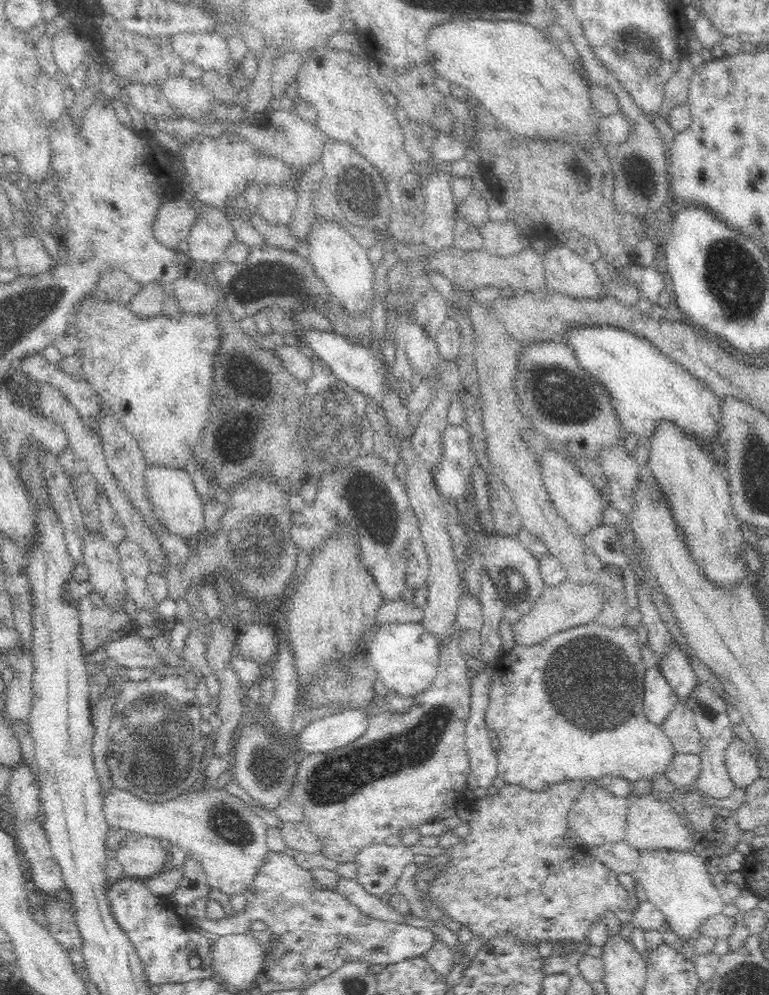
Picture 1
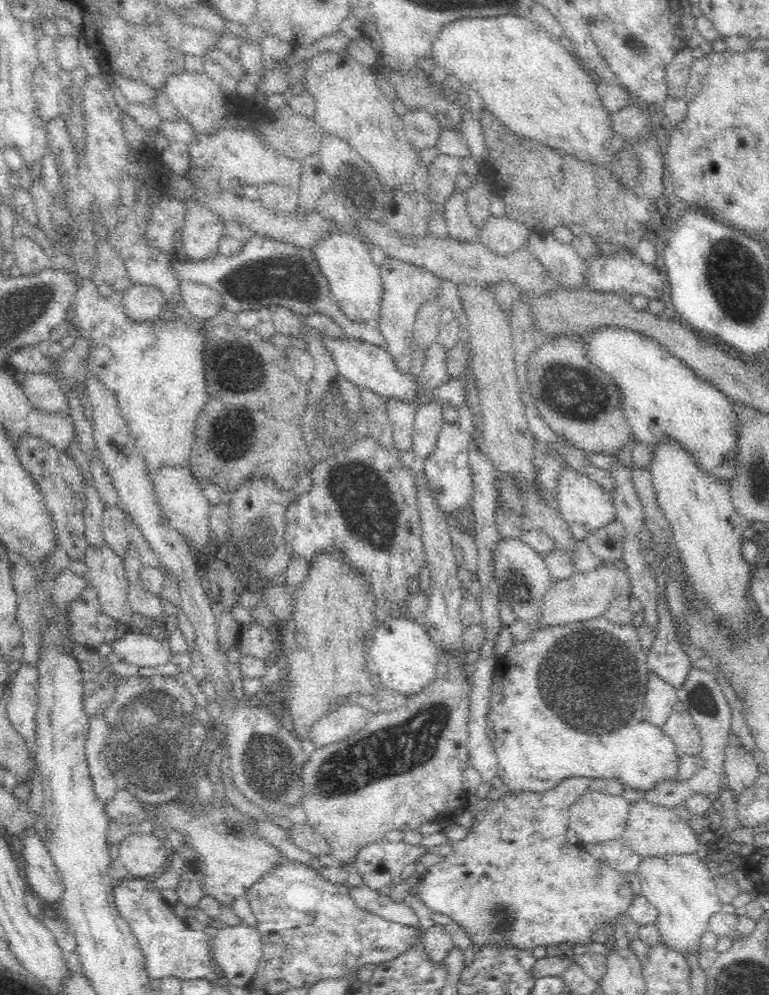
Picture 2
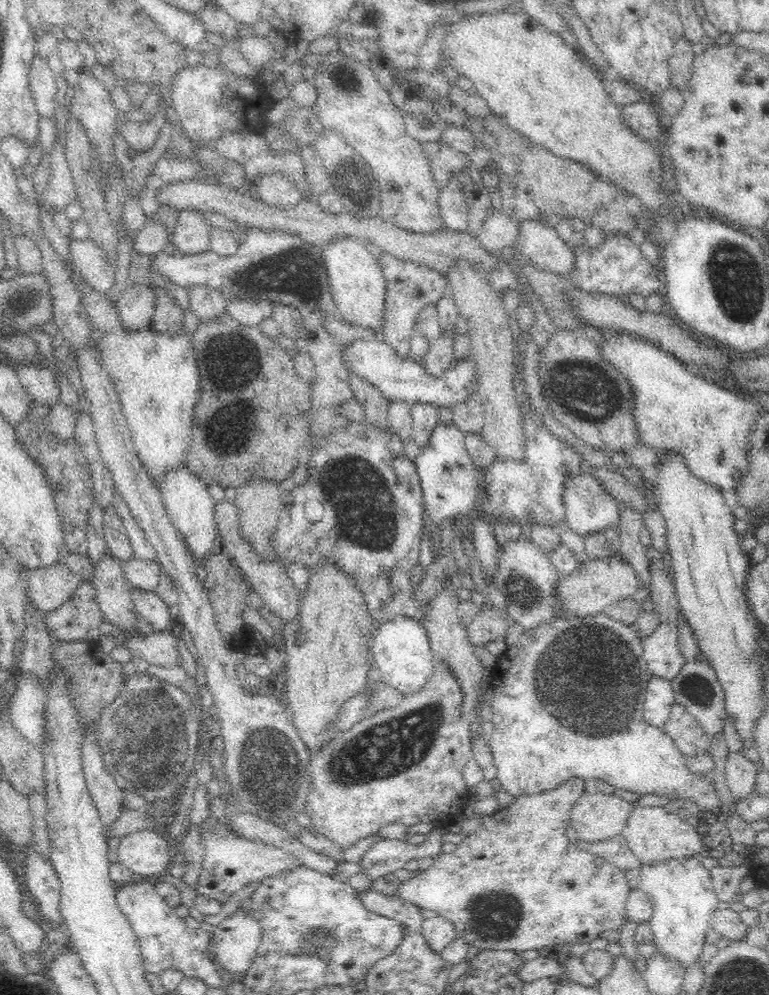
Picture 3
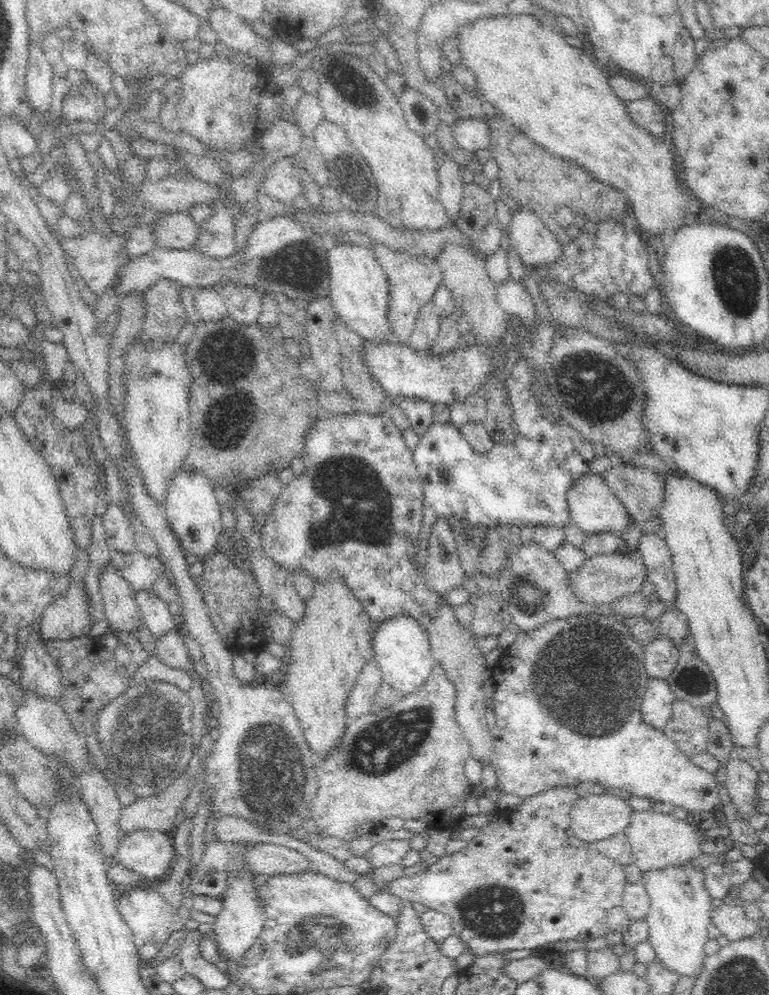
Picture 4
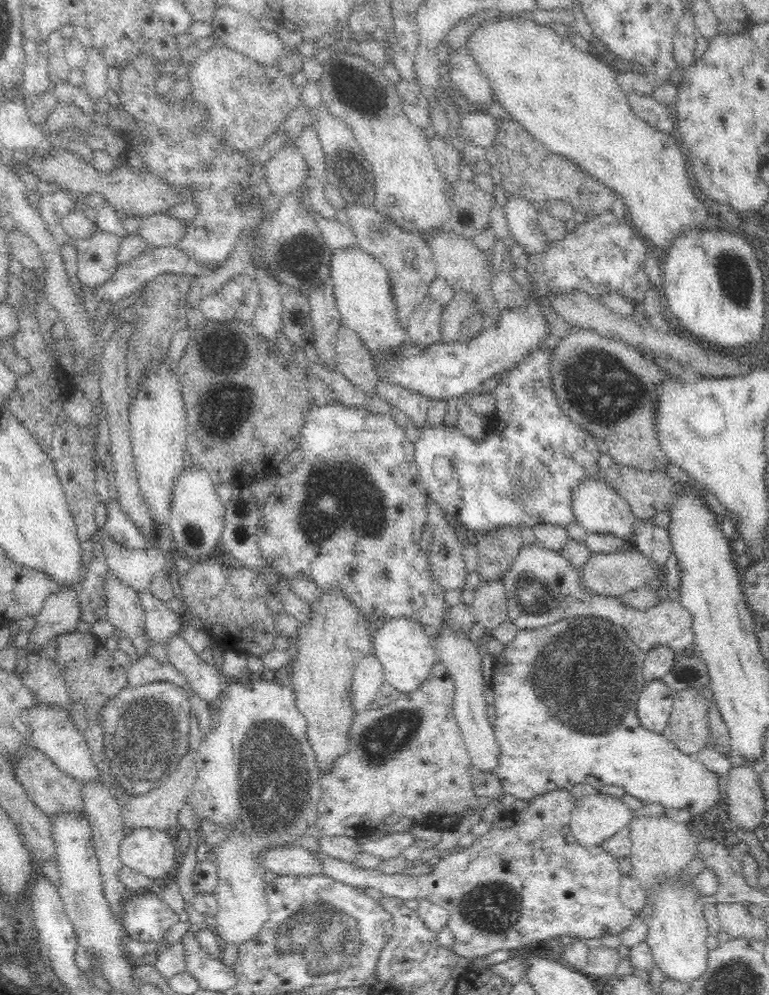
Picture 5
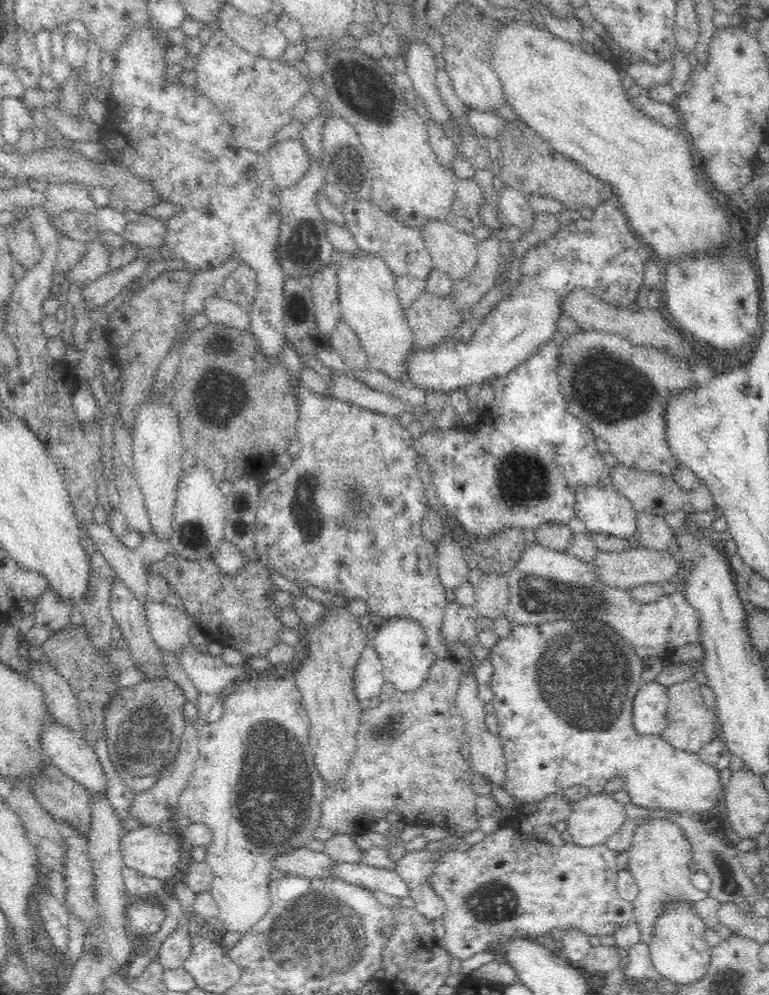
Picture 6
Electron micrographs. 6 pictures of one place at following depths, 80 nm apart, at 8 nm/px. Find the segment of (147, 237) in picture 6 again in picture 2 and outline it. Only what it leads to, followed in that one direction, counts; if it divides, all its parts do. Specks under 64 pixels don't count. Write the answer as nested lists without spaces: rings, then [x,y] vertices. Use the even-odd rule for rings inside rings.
[[[190,202],[177,252],[194,262],[220,256],[220,241],[229,236],[223,218],[199,202]]]

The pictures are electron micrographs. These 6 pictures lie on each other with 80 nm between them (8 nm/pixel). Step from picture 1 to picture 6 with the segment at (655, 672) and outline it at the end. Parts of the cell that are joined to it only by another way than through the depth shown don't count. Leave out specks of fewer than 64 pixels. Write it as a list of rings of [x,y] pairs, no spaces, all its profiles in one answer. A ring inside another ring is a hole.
[[[653,681],[643,684],[633,702],[634,729],[644,735],[662,735],[667,728],[668,687]]]

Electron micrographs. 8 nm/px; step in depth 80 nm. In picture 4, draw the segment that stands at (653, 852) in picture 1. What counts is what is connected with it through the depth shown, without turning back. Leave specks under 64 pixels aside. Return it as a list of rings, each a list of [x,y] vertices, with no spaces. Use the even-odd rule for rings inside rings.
[[[691,861],[648,870],[642,874],[640,881],[649,898],[650,908],[645,921],[649,926],[648,941],[655,950],[656,958],[681,976],[699,974],[705,959],[704,944],[713,935],[710,922],[714,898],[708,893],[705,872]]]

